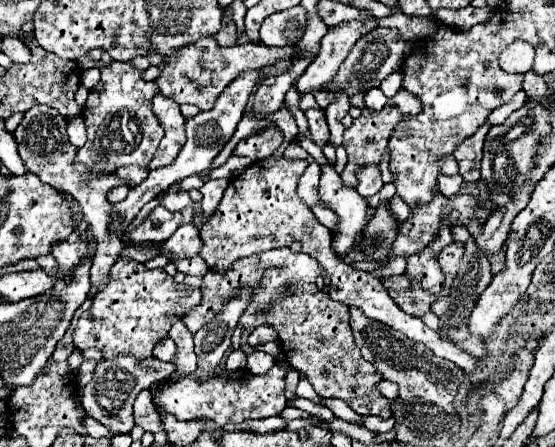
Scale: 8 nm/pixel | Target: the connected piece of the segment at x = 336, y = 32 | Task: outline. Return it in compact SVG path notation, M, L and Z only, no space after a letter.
M356 19L330 27L326 37L322 39L318 57L306 67L304 75L296 81L296 89L300 93L320 89L326 81L330 81L330 77L334 77L334 73L338 71L338 67L354 47L354 43L376 27L378 27L376 19L362 19L362 21Z

